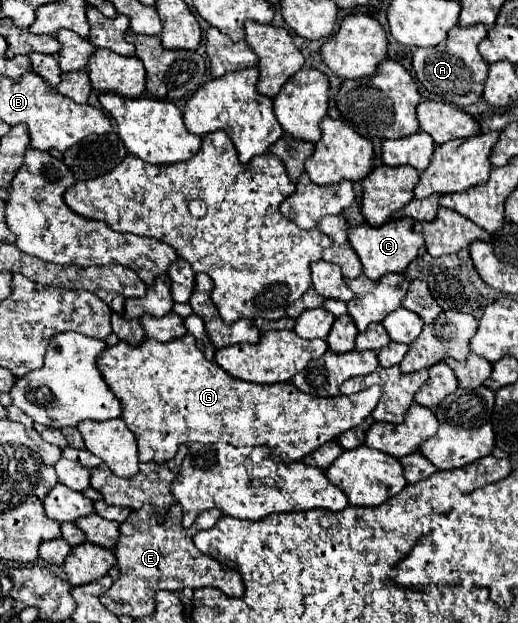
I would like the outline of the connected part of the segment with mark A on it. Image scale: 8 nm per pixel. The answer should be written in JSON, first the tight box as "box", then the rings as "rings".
{"box":[412,24,488,108],"rings":[[[484,24],[474,26],[454,26],[448,32],[446,42],[432,48],[416,48],[412,56],[412,68],[416,72],[418,82],[432,94],[444,98],[444,102],[454,104],[458,108],[466,108],[474,104],[482,96],[482,88],[488,74],[488,64],[482,60],[478,52],[480,40],[486,36],[488,28]]]}

